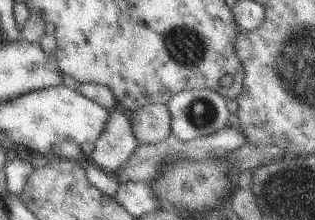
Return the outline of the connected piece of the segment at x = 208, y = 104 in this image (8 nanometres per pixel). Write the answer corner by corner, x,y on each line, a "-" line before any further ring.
185,90
167,104
171,115
171,135
188,142
209,137
229,121
226,99
218,91

